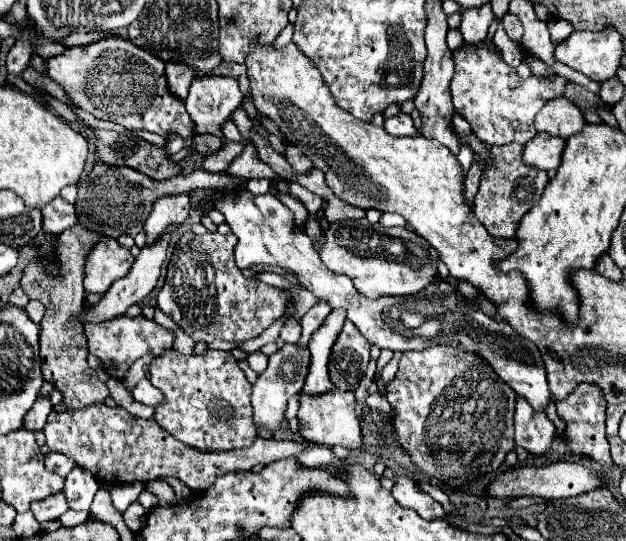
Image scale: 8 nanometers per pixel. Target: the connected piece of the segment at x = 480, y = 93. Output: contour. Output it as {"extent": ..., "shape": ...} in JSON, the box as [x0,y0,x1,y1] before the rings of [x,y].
{"extent":[450,46,566,144],"shape":[[[464,46],[454,52],[456,70],[450,80],[450,94],[456,112],[460,112],[472,126],[472,132],[486,144],[526,144],[534,138],[534,116],[546,104],[546,100],[562,96],[566,78],[558,76],[552,80],[530,76],[522,80],[514,68],[506,66],[498,52],[490,50],[488,46]]]}

